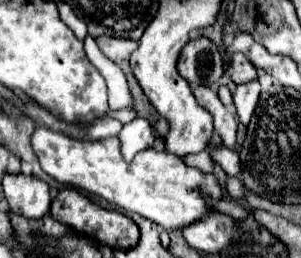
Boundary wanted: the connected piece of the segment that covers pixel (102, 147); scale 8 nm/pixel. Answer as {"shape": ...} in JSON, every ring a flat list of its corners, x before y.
{"shape":[[42,126,32,134,32,148,40,160,42,170,58,182,80,186,86,192,98,194,128,212,136,212,166,230,182,228,182,224,198,220,202,212,212,212,206,206,202,194,220,198,220,188,212,174,202,174,196,168,188,168,182,158,170,156,168,152,158,152,154,148,138,152,134,160,126,162,120,152,118,138,104,138,94,142,76,140,64,132]]}

